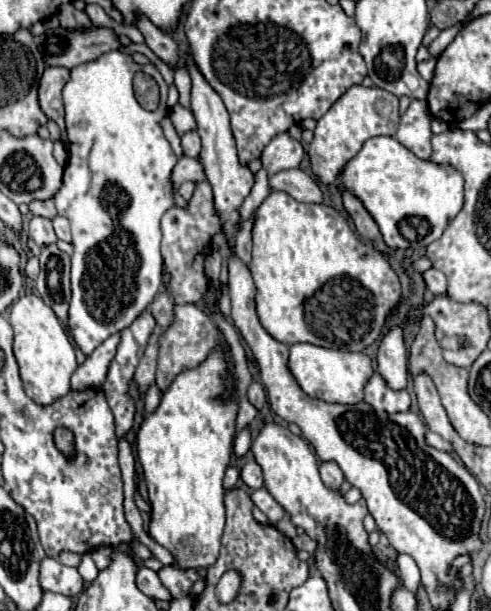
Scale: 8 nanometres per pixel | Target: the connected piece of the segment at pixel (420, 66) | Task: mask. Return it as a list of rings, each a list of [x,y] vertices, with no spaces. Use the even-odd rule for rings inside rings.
[[[432,58],[432,59],[429,59],[428,61],[424,61],[417,64],[417,70],[419,74],[427,82],[430,82],[430,80],[433,77],[433,74],[434,74],[433,71],[435,70],[436,63],[437,63],[437,58]]]

